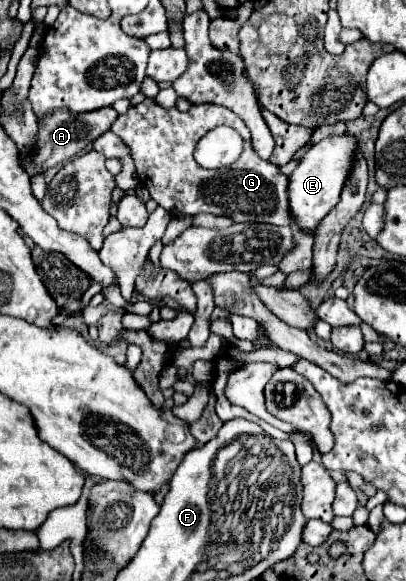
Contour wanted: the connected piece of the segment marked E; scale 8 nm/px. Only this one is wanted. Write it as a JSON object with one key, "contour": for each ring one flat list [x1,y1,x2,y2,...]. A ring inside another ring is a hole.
{"contour":[[344,132,334,134,334,138,324,138,322,142,314,144,308,154,300,160,298,168,290,174,290,210,296,218,296,224,302,230,312,232,316,224,338,204,342,186,346,184,346,178,350,176,350,170,354,166,354,158,358,154,358,138,356,134]]}

